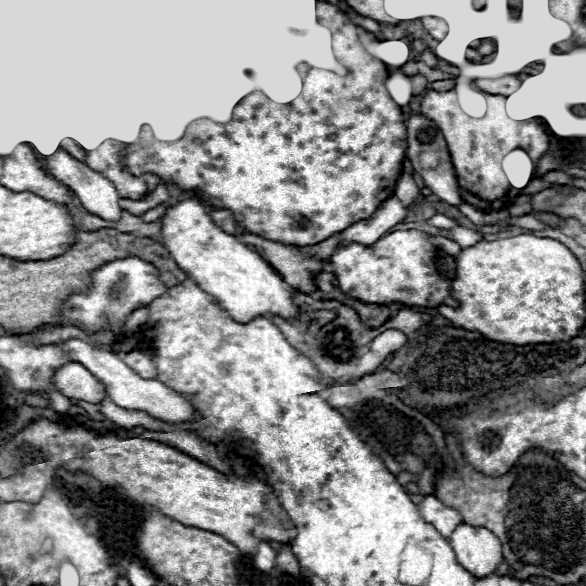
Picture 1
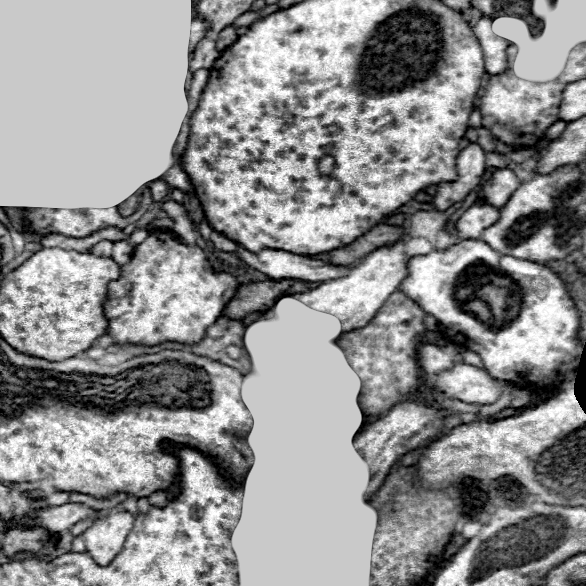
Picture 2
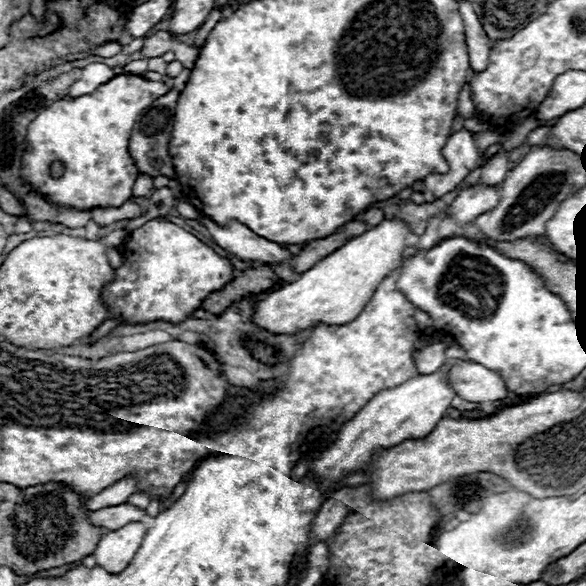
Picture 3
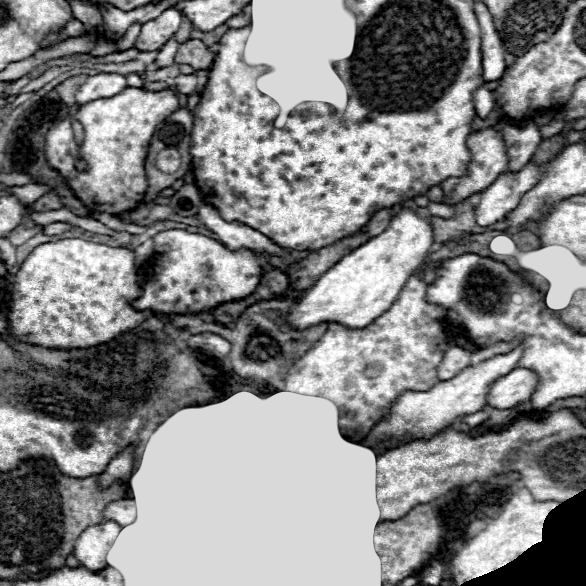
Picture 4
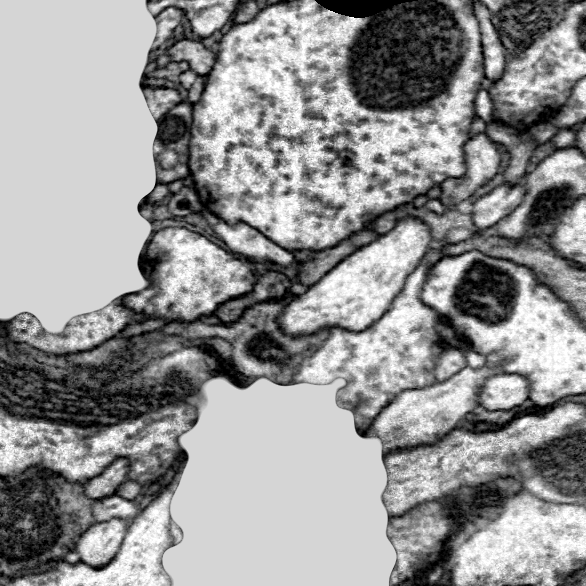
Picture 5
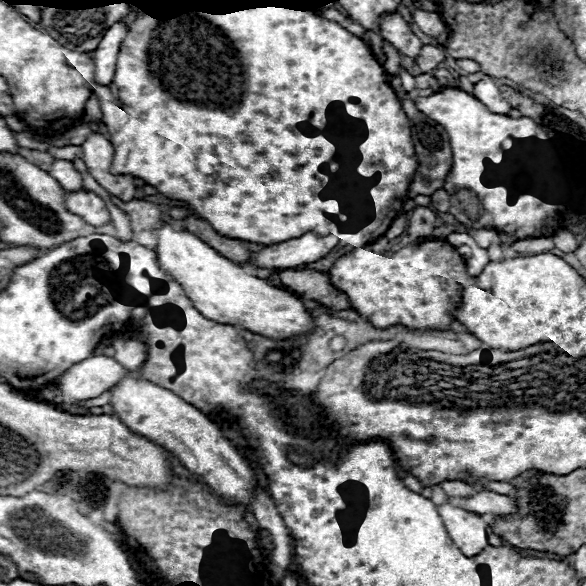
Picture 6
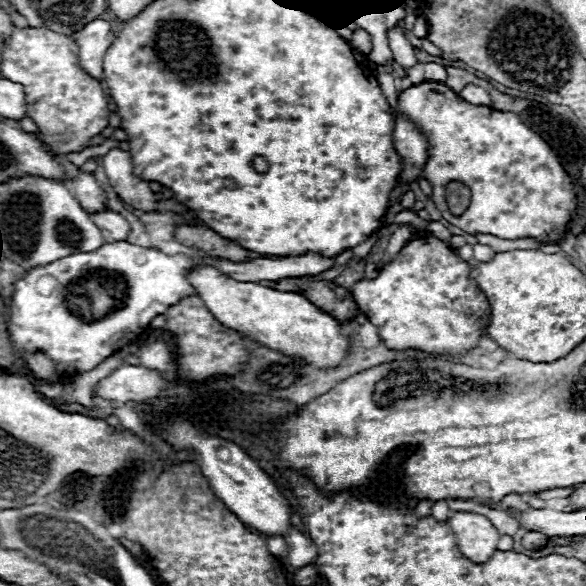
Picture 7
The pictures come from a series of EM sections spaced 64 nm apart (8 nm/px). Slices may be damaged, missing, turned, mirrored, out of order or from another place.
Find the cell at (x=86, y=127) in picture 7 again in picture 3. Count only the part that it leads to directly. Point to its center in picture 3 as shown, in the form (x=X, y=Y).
(x=520, y=72)

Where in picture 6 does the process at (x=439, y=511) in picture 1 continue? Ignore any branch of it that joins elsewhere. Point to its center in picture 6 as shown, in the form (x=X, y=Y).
(x=482, y=503)

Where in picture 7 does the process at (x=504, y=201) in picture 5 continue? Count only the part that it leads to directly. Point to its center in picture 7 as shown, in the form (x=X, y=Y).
(x=114, y=227)

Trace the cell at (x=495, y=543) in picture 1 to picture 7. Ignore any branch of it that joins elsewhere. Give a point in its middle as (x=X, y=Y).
(x=475, y=536)

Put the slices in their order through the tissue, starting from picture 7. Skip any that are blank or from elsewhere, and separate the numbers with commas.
7, 2, 6, 3, 5, 4, 1

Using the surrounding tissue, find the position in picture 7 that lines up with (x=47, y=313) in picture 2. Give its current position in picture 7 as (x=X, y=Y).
(x=538, y=313)

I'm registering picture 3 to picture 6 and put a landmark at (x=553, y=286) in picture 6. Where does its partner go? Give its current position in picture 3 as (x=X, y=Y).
(x=30, y=269)

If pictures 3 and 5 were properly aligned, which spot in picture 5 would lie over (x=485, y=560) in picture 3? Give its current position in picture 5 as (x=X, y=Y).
(x=501, y=568)

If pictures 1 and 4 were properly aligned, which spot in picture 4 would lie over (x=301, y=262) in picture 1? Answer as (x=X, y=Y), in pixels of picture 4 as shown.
(x=297, y=264)

